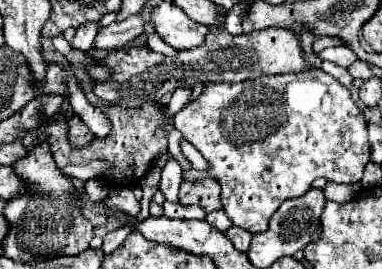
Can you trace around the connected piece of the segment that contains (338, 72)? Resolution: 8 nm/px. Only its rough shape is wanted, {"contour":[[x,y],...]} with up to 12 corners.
{"contour":[[323,61],[321,69],[341,85],[351,87],[353,77],[345,67]]}

